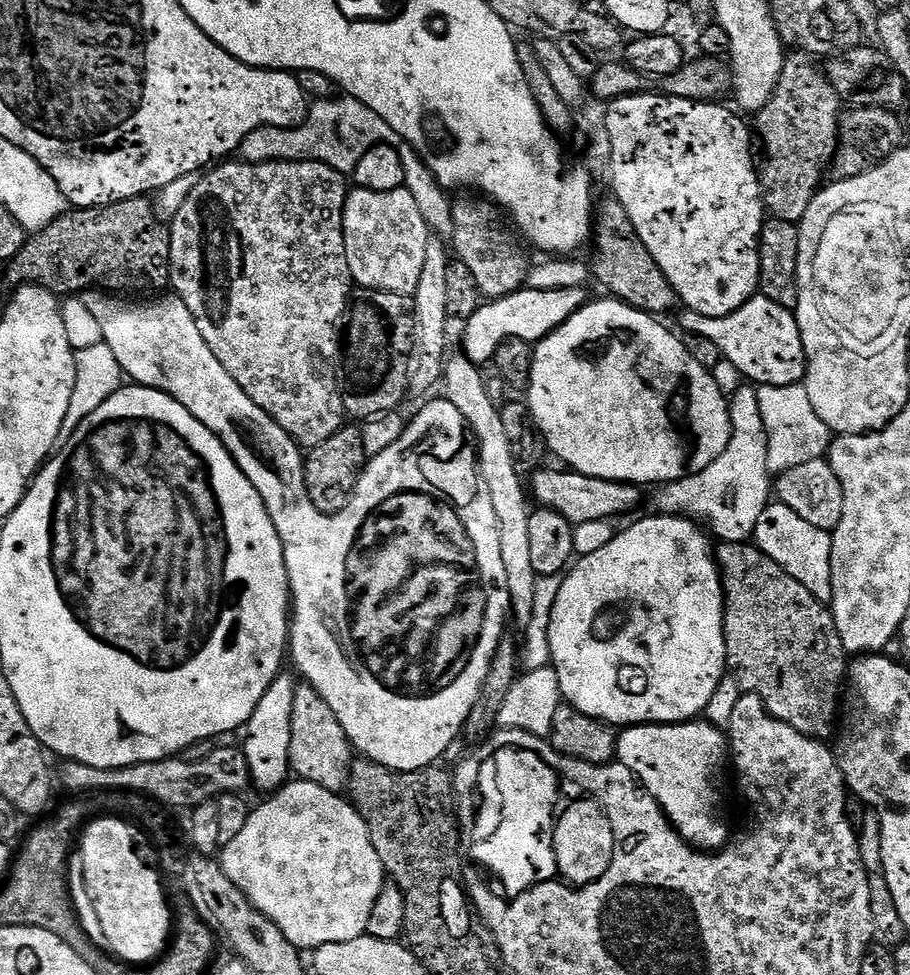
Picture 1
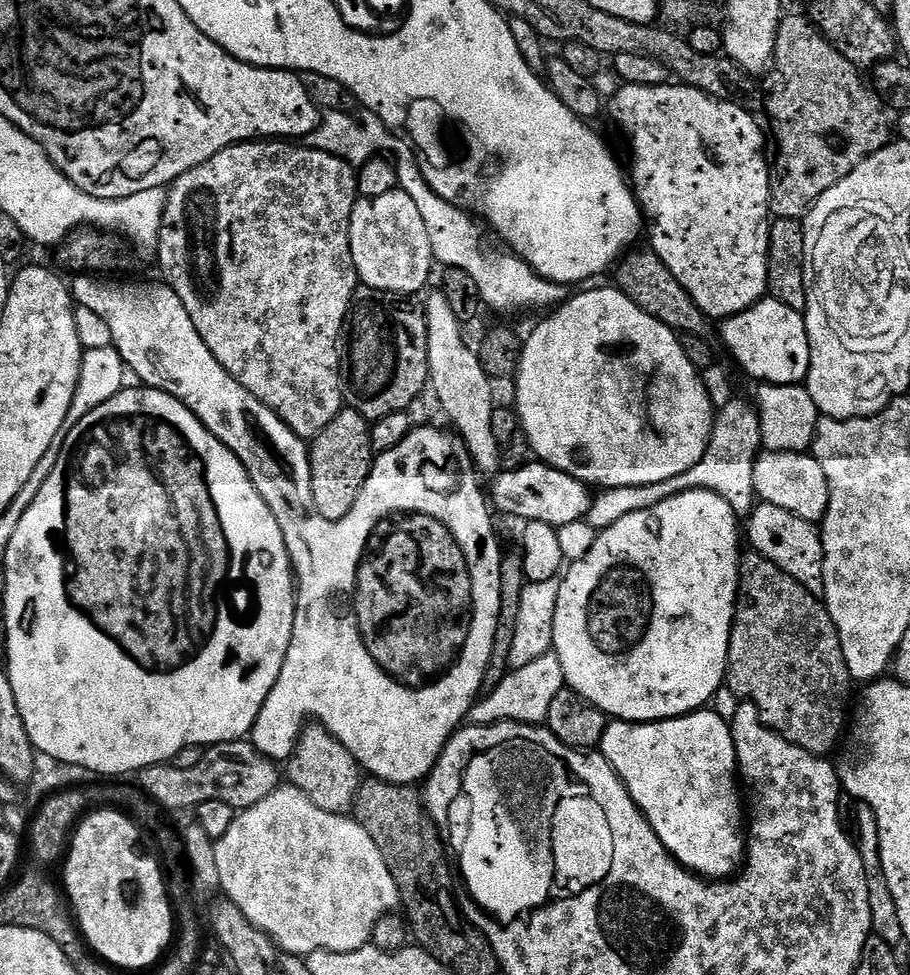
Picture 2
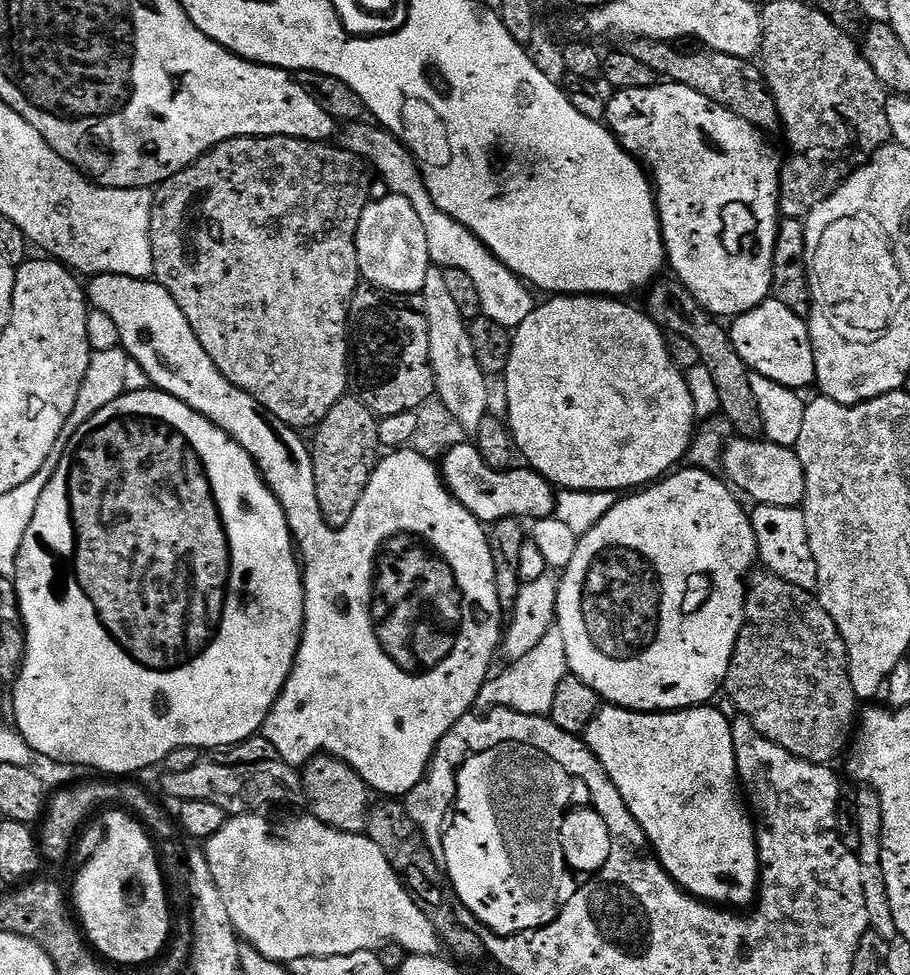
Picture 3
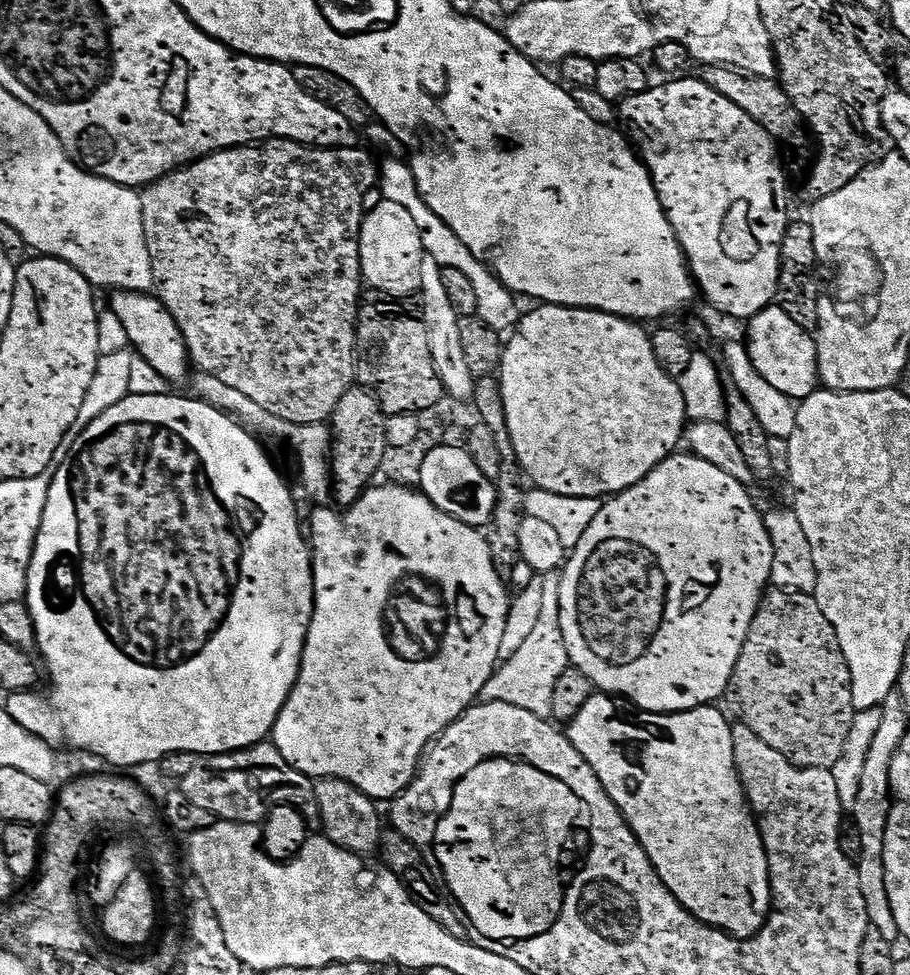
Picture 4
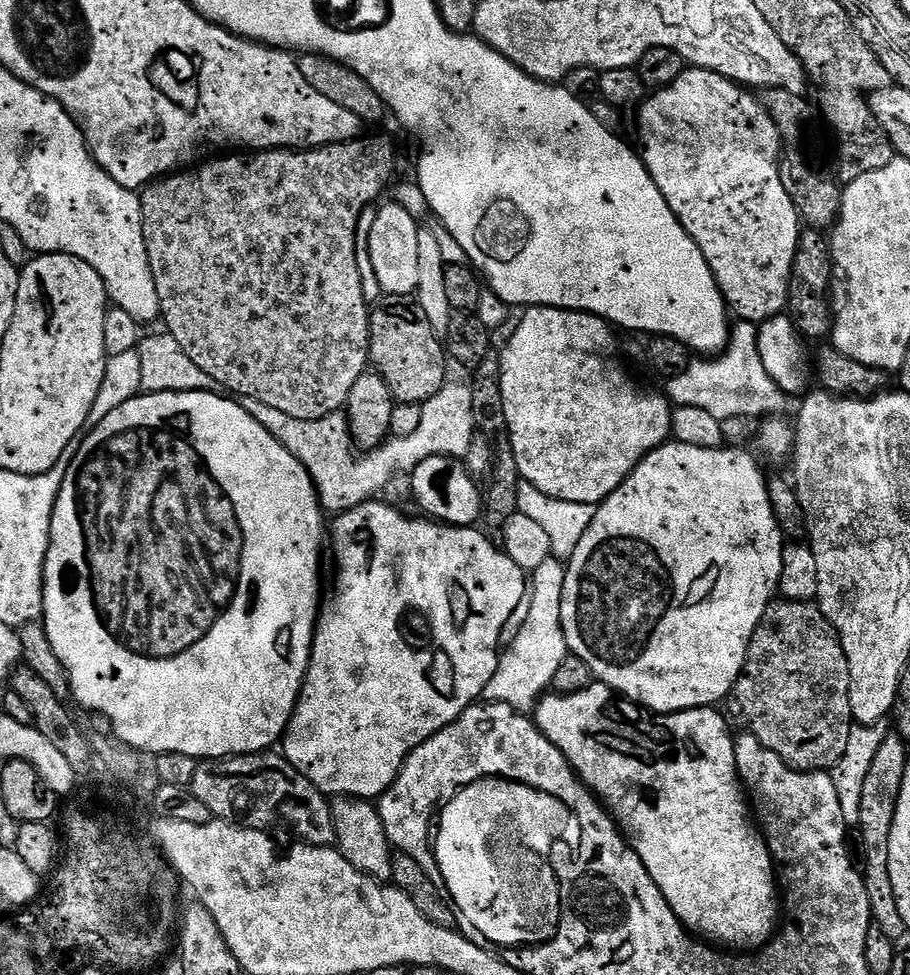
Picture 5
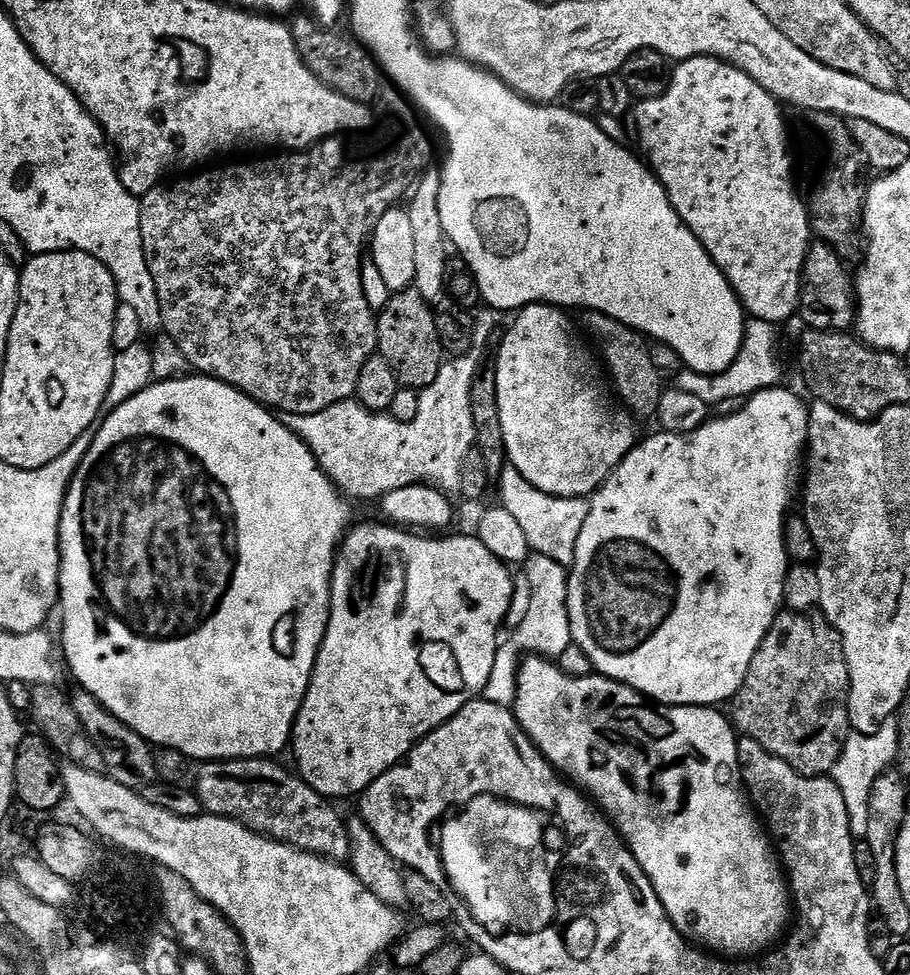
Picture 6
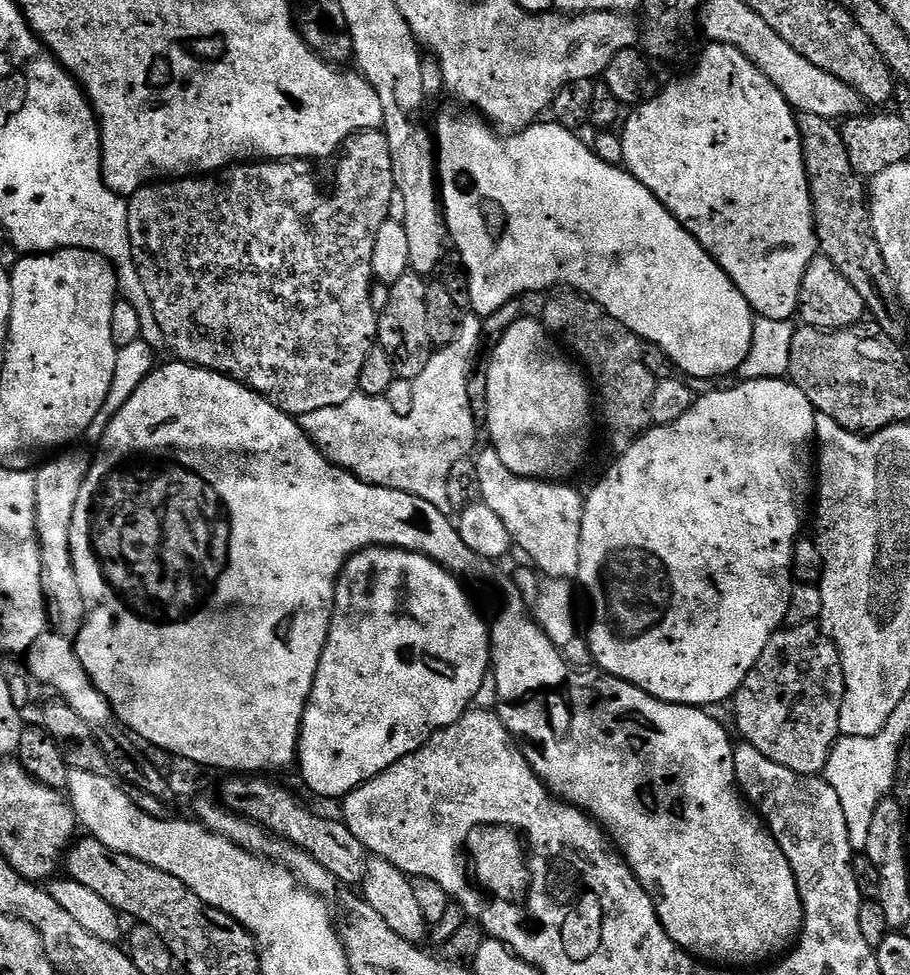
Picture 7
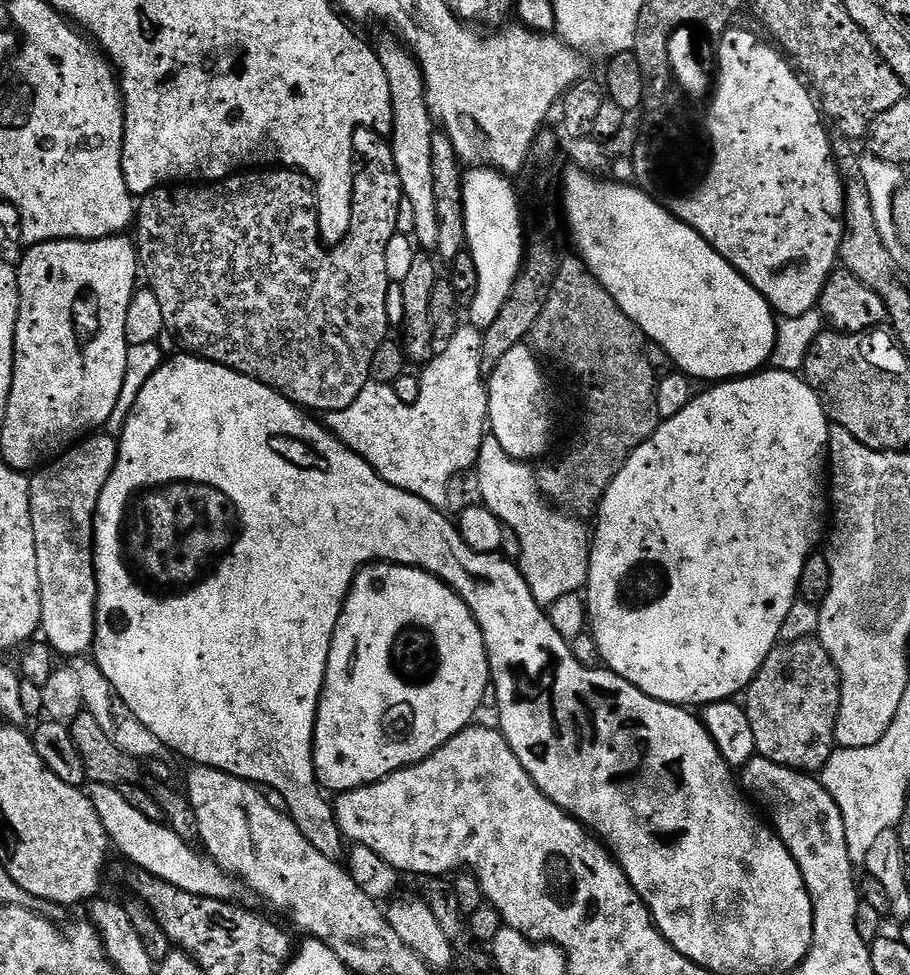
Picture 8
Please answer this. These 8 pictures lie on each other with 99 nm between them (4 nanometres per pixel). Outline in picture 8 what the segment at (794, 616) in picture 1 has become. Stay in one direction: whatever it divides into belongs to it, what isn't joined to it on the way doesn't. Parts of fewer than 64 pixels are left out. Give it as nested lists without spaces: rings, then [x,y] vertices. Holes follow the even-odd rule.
[[[809,638],[789,644],[777,643],[766,662],[756,671],[756,677],[748,685],[746,695],[748,697],[742,700],[742,707],[750,718],[750,730],[754,730],[754,742],[759,755],[798,772],[816,774],[823,770],[830,754],[837,747],[836,719],[840,713],[840,672],[819,639]]]

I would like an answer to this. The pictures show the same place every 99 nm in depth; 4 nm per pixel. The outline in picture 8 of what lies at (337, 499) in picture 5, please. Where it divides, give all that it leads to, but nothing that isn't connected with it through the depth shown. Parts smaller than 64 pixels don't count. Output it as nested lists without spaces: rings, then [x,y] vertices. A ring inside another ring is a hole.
[[[461,326],[452,339],[443,345],[444,353],[433,355],[419,373],[418,402],[407,404],[398,398],[390,384],[369,383],[346,406],[346,410],[327,413],[326,427],[333,436],[358,454],[382,479],[398,490],[406,490],[425,500],[430,506],[446,509],[446,486],[459,472],[475,469],[488,428],[487,383],[481,374],[481,346],[484,341],[481,329]]]

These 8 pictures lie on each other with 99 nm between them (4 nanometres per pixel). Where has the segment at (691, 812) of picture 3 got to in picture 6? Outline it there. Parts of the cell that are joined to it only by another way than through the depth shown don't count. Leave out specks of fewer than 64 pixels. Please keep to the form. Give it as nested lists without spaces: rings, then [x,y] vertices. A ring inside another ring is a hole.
[[[529,655],[521,663],[520,672],[516,675],[514,711],[516,721],[520,723],[525,734],[532,739],[535,748],[548,759],[548,763],[557,772],[567,777],[575,787],[587,793],[598,805],[599,811],[610,821],[612,827],[619,832],[621,840],[634,854],[638,866],[642,866],[646,878],[650,878],[670,922],[693,945],[712,954],[723,954],[728,958],[756,958],[765,949],[772,946],[767,946],[767,944],[774,943],[776,939],[779,941],[785,935],[790,924],[790,889],[786,873],[780,863],[780,857],[773,841],[745,789],[744,779],[740,777],[738,733],[727,715],[723,716],[720,710],[712,706],[658,704],[640,692],[626,687],[625,684],[611,680],[608,676],[593,674],[586,678],[570,678],[570,674],[566,674],[560,669],[559,663],[534,655]]]

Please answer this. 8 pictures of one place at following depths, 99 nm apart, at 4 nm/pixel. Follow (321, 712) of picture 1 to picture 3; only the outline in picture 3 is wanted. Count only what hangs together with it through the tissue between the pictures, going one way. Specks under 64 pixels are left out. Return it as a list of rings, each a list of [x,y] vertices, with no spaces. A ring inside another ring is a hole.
[[[315,756],[302,769],[303,799],[308,800],[307,811],[318,822],[343,832],[363,833],[368,827],[370,789],[368,783],[345,760],[336,756]]]

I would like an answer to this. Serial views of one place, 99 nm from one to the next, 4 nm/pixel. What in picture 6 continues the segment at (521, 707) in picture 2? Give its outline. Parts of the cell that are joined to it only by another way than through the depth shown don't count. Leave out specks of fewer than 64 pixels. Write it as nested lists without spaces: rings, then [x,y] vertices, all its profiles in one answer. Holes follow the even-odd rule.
[[[532,554],[523,565],[522,571],[523,579],[528,580],[532,587],[530,610],[526,610],[526,618],[522,618],[520,625],[511,633],[512,641],[509,644],[501,643],[497,647],[494,670],[490,670],[490,678],[482,693],[483,699],[503,708],[512,708],[516,703],[516,675],[520,672],[522,658],[529,654],[559,658],[562,650],[566,650],[566,646],[573,643],[568,613],[569,569],[554,562],[554,558]]]

